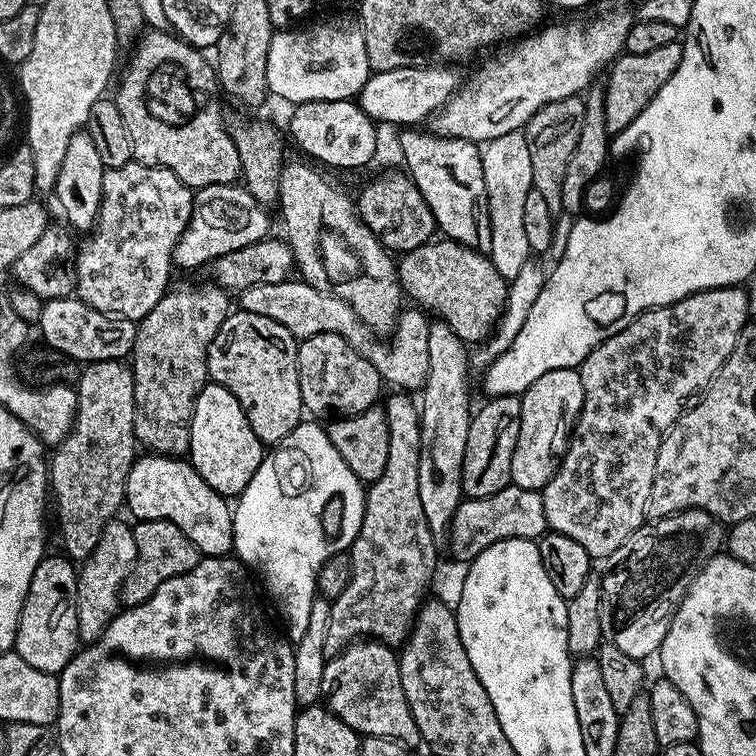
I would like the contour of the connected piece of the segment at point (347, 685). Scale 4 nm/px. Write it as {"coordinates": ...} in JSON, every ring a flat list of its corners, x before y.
{"coordinates":[[361,638,348,645,338,656,327,661,325,672,322,674,321,690,326,697,326,707,333,712,346,726,350,726,361,737,387,736,399,737,403,728,415,729,414,714,406,702,406,694,402,690,400,677,400,662,397,653,387,644,380,643,375,638]]}

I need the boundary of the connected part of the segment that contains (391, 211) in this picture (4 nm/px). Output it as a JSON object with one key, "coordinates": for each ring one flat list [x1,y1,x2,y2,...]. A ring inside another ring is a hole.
{"coordinates":[[407,171,384,172,376,176,360,192,360,197,355,197,354,203,362,222,380,240,383,248,389,253,403,254,414,250,418,246,429,243,437,235,436,219,426,206,426,198,418,190,418,186]]}

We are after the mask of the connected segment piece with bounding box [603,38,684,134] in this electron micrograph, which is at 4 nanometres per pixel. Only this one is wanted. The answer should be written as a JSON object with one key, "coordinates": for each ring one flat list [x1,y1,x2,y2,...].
{"coordinates":[[674,38,666,46,658,46,658,50,650,50,650,54,630,54,624,52,612,61,607,69,608,84,603,85,604,90,604,113,606,114,606,130,615,134,626,130,630,122,662,90,662,86,678,70,678,62,682,62,683,43]]}

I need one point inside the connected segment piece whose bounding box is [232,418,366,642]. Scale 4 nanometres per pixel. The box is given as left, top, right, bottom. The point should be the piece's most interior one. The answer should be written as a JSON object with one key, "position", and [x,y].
{"position":[278,522]}

